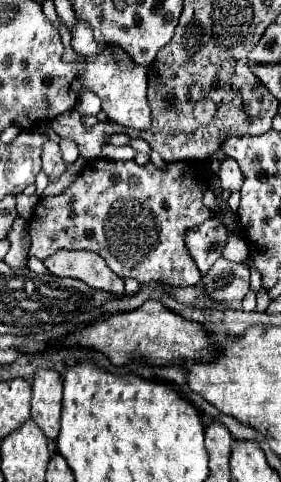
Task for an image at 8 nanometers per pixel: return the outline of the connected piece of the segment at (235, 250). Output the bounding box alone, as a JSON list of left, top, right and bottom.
[223,233,249,261]

